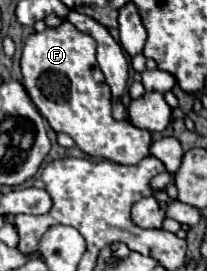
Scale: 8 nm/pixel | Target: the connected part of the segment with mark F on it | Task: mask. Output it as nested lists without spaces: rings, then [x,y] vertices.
[[[67,19],[57,27],[29,35],[21,53],[23,87],[51,129],[71,135],[87,155],[135,165],[149,155],[151,133],[133,127],[129,121],[115,121],[111,117],[111,91],[97,67],[95,47],[95,39],[77,31]]]

